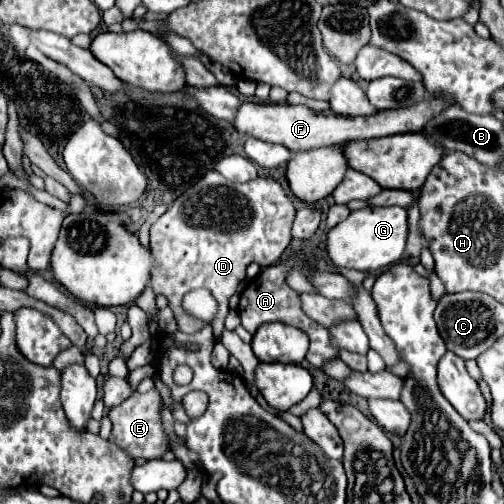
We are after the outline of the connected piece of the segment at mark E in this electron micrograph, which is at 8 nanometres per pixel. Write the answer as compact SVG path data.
M155 388L147 394L139 394L139 392L131 394L125 402L121 402L119 406L109 410L109 420L113 422L109 440L115 442L119 448L123 448L133 458L147 458L147 460L161 458L165 454L165 450L169 450L169 442L167 442L167 434L161 426L159 410L161 410L161 396Z

